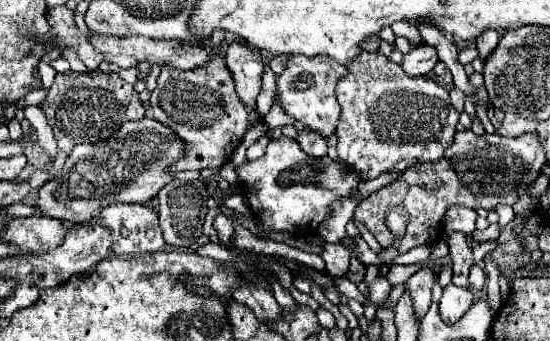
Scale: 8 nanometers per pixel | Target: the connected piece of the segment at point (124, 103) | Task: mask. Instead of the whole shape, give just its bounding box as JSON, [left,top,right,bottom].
[40,73,144,155]

